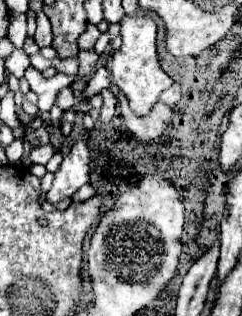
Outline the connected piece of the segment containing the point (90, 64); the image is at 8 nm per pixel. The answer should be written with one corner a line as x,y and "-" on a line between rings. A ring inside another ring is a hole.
88,49
88,51
80,51
78,53
78,77
84,79
84,77
90,77
94,71
96,71
96,65
98,65
98,59
100,55
94,51
94,49

